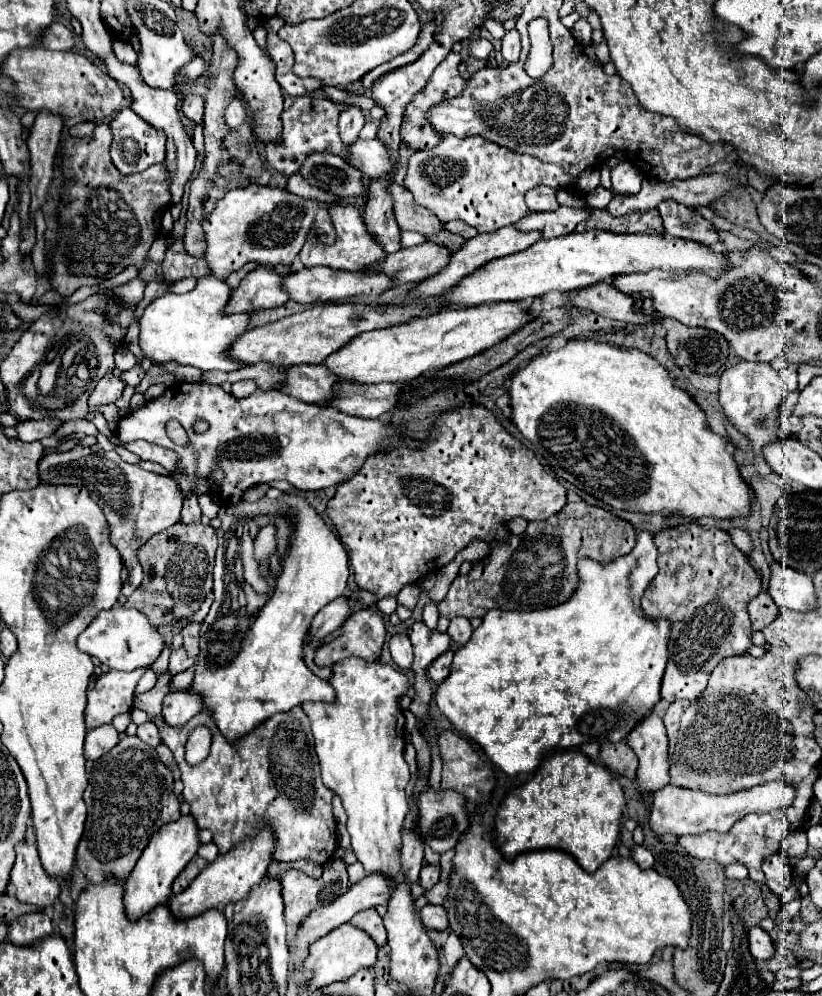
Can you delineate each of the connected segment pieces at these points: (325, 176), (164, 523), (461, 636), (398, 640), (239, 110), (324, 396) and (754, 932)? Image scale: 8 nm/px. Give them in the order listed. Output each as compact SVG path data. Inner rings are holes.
M312 151L300 171L304 181L310 185L324 189L328 193L334 193L336 197L356 197L364 193L362 173L354 167L348 167L346 161L340 155L328 153L328 151Z
M74 447L66 453L58 451L46 455L40 461L40 481L52 485L84 485L90 491L92 499L102 507L106 515L112 545L116 545L128 569L128 579L124 581L122 593L130 597L142 583L142 567L136 559L138 547L152 535L158 535L170 525L180 523L180 511L184 503L180 485L172 477L162 477L122 461L116 451L92 453L88 447Z
M452 619L450 627L448 627L448 635L452 637L452 641L456 641L458 645L468 643L470 635L472 635L472 625L468 619Z
M394 635L390 639L390 651L392 651L392 659L394 663L402 669L408 671L412 665L412 643L408 639L408 635Z
M234 99L234 101L226 107L226 123L228 123L230 127L238 127L240 123L244 123L244 119L246 119L246 109L244 109L244 105L242 105L240 99Z
M294 365L288 367L286 385L280 387L280 391L306 403L326 403L334 397L338 381L326 365Z
M752 927L748 931L748 941L750 941L750 951L758 961L768 961L774 957L776 945L762 927Z

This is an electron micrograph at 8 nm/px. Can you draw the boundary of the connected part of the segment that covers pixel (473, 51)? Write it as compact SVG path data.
M476 39L476 41L470 43L470 53L468 55L472 59L488 59L488 55L490 55L492 49L494 47L492 47L492 43L488 39Z

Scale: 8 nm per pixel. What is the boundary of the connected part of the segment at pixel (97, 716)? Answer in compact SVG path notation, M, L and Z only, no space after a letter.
M110 671L104 673L92 691L88 691L86 707L86 727L96 729L100 725L112 723L118 713L132 711L134 687L144 671Z

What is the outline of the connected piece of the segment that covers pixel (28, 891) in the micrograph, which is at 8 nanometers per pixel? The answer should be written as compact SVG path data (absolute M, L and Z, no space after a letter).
M26 833L24 841L16 845L16 863L10 873L10 881L16 887L16 897L22 903L36 907L50 907L60 893L56 877L50 877L38 857L34 833Z

